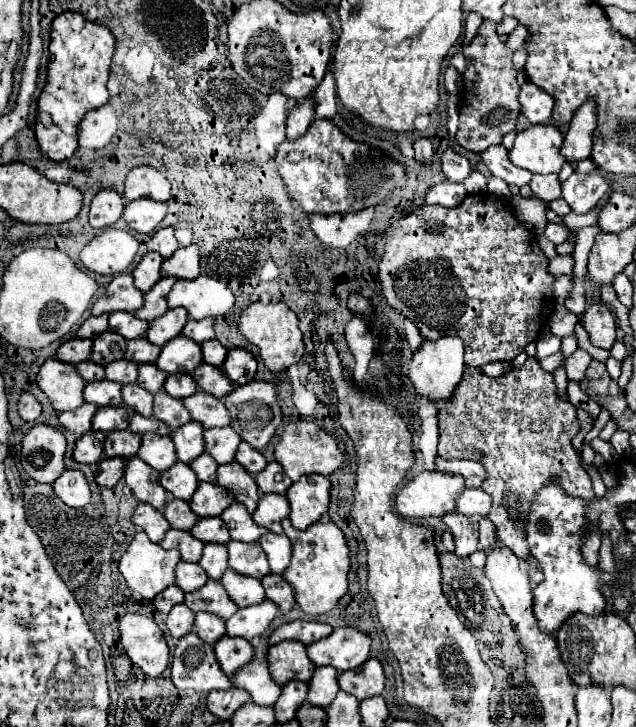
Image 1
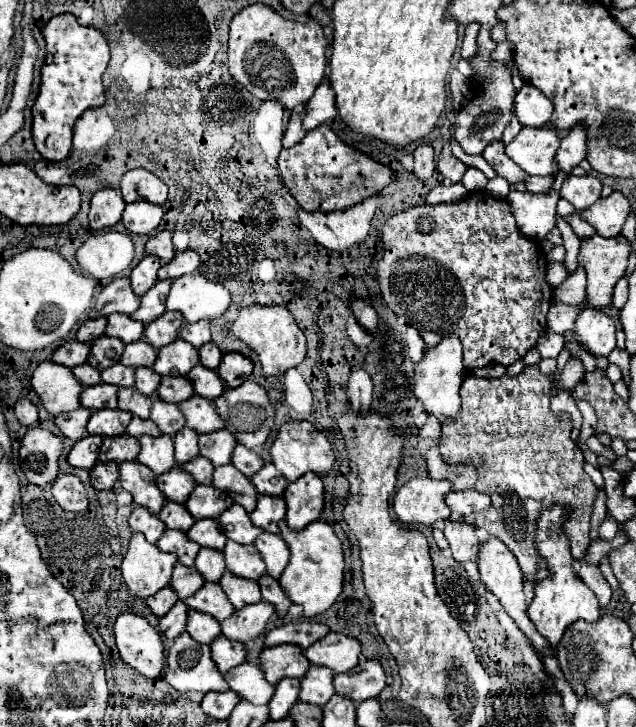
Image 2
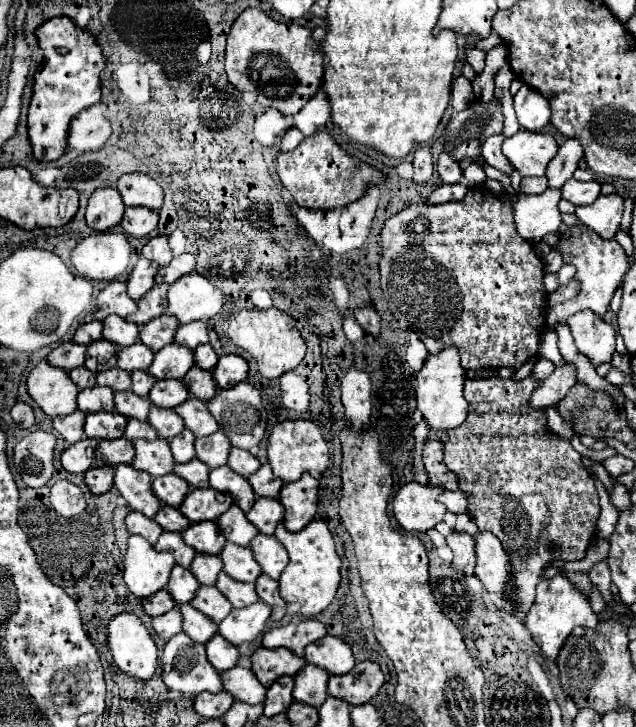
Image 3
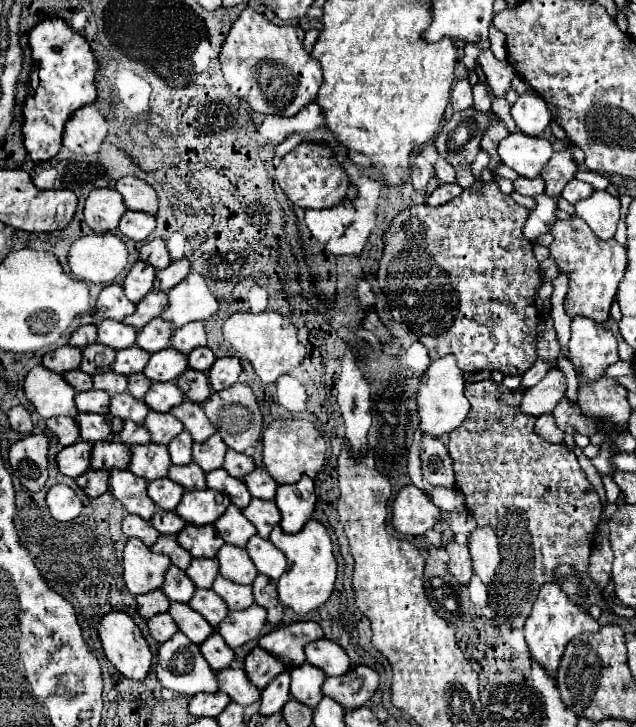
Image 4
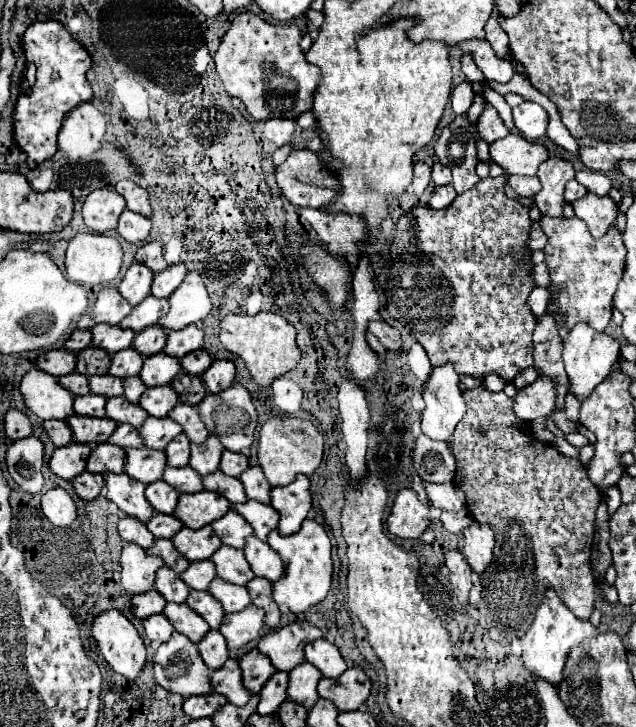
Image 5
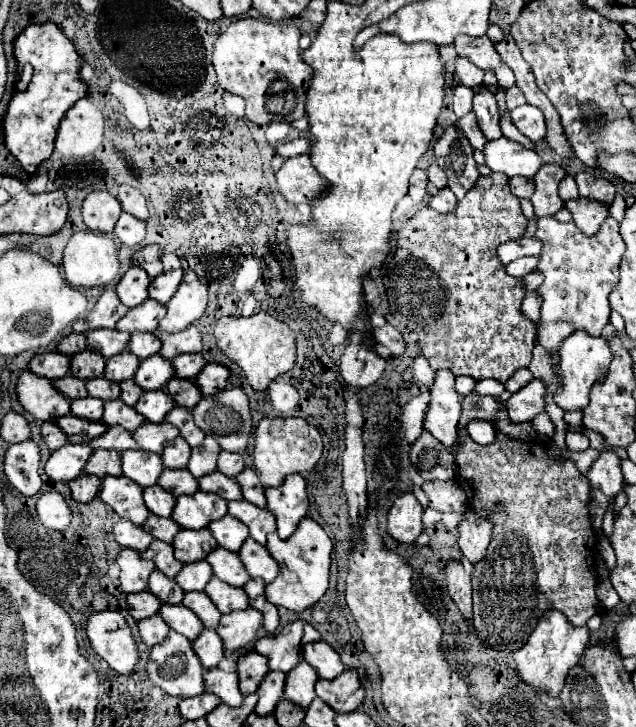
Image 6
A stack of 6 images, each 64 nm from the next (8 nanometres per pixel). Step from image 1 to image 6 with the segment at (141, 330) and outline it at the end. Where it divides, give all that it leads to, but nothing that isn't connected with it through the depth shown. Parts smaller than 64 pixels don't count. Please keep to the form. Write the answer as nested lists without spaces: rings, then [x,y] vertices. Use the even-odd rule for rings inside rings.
[[[106,328],[88,330],[86,336],[88,336],[88,348],[100,352],[106,358],[124,352],[126,346],[128,346],[128,340],[130,340],[130,334],[128,332],[106,330]]]

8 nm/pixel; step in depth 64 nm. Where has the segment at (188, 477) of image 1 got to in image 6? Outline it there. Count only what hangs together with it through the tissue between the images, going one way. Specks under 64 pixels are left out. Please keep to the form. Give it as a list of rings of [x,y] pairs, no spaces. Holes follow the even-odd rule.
[[[154,484],[154,486],[144,488],[144,502],[146,502],[146,506],[148,506],[148,510],[152,514],[168,518],[172,514],[172,508],[176,504],[176,498],[172,496],[172,492],[168,492],[162,486]]]

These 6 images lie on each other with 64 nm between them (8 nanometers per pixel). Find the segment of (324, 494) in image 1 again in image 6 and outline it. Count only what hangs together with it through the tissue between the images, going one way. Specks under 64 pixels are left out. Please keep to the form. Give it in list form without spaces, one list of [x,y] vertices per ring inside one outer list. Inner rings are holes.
[[[292,474],[278,488],[266,488],[268,510],[276,516],[278,536],[288,538],[298,528],[300,520],[308,512],[308,494],[306,480],[300,474]]]

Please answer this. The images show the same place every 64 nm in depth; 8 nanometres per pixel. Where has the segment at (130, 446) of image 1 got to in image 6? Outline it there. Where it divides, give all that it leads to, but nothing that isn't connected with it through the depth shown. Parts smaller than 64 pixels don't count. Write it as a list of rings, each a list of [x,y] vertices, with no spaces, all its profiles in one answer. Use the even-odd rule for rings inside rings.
[[[98,448],[92,452],[86,468],[84,468],[86,474],[94,474],[94,476],[120,476],[122,474],[122,468],[120,468],[120,452],[112,452],[112,450],[104,450],[104,448]]]

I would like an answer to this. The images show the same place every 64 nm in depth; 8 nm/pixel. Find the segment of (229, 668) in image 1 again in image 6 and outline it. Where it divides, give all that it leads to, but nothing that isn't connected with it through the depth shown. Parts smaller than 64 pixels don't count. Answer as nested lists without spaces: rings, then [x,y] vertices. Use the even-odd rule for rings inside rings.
[[[206,628],[192,646],[204,668],[216,668],[218,662],[224,658],[224,644],[220,636],[216,636],[216,630]]]

